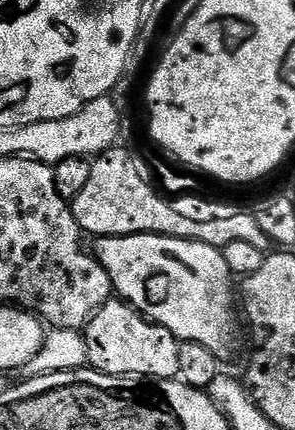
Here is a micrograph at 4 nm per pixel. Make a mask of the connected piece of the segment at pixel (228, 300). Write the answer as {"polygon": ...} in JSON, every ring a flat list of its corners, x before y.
{"polygon":[[153,232,134,236,102,236,96,244,95,255,103,270,111,274,114,293,132,304,146,320,162,324,178,341,190,340,199,342,199,346,207,346,207,350,219,358,225,358,232,350,237,340,237,316,233,313,235,277,220,248,194,240,177,240,173,236,157,236]]}

